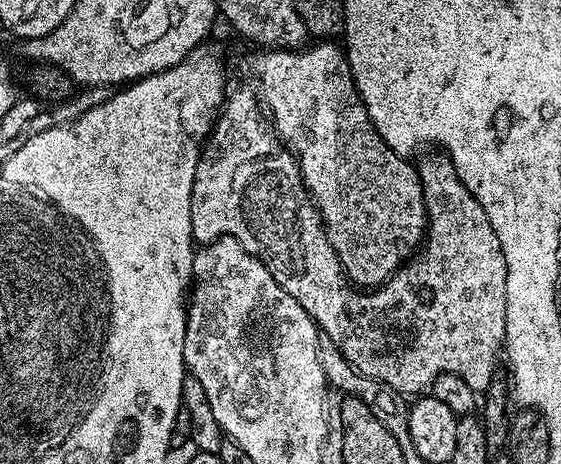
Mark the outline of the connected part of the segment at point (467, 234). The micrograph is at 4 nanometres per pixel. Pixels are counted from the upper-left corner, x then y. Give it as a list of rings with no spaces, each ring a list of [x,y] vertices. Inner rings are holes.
[[[435,153],[439,154],[417,162],[427,211],[425,241],[416,258],[403,265],[398,278],[388,282],[381,296],[354,298],[344,293],[331,250],[323,262],[323,242],[315,250],[319,262],[279,262],[279,254],[271,254],[269,272],[304,306],[324,335],[331,336],[339,321],[354,310],[363,314],[391,310],[391,330],[403,333],[399,338],[403,350],[397,351],[395,358],[373,359],[361,374],[380,384],[387,378],[390,389],[400,390],[395,391],[400,395],[422,395],[442,374],[457,375],[473,391],[490,390],[497,378],[495,361],[501,358],[507,336],[507,265],[497,232],[493,232],[481,204],[463,186],[451,159],[446,153]]]

